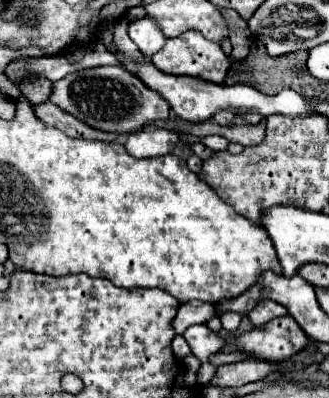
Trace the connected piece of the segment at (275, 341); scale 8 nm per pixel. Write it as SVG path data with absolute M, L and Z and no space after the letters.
M279 317L233 339L237 351L263 361L283 361L307 345L307 335L293 317Z

